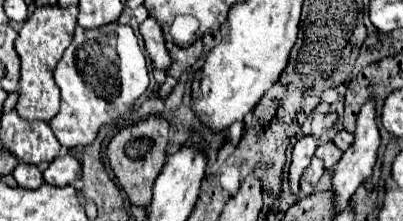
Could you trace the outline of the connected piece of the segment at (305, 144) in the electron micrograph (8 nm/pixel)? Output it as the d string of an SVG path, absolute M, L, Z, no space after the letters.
M312 135L298 139L298 143L294 145L292 163L290 163L290 189L292 189L292 193L300 193L302 171L310 165L316 147L318 147L318 141Z

